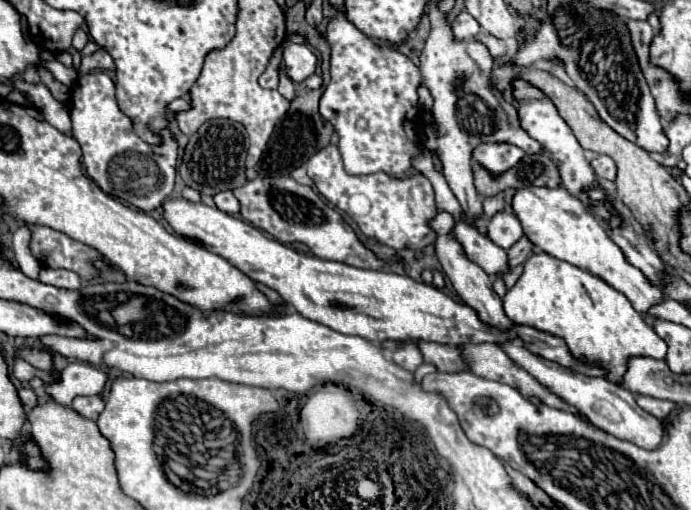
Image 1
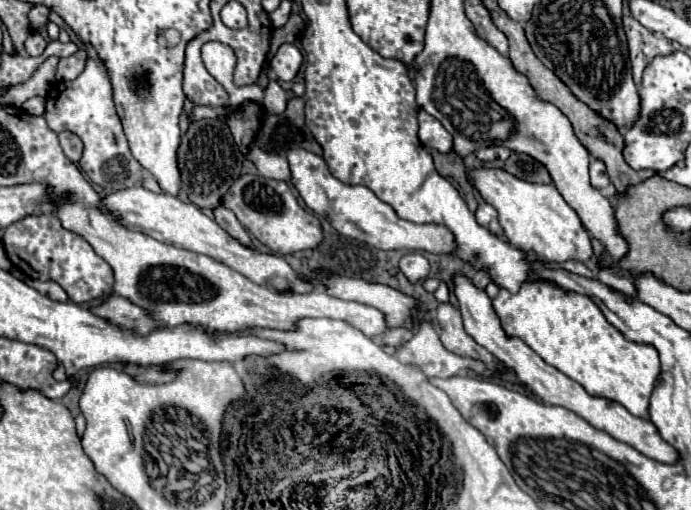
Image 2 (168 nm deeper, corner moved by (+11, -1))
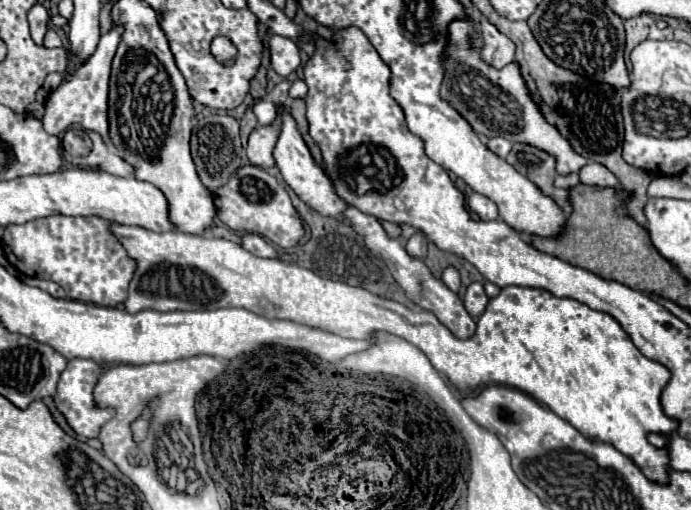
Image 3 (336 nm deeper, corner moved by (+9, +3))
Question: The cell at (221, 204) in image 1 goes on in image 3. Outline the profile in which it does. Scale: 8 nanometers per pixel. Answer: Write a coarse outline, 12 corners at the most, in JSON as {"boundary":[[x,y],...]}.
{"boundary":[[244,233],[242,247],[258,257],[278,257],[264,237]]}

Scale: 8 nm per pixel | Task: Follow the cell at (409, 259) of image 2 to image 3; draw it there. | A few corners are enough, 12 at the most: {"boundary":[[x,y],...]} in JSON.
{"boundary":[[412,235],[404,249],[410,257],[426,259],[426,239]]}

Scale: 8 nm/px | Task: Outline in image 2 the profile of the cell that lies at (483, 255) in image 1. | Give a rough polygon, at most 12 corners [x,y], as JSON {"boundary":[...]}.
{"boundary":[[288,149],[306,207],[376,249],[448,255],[442,225],[404,221],[322,157]]}

